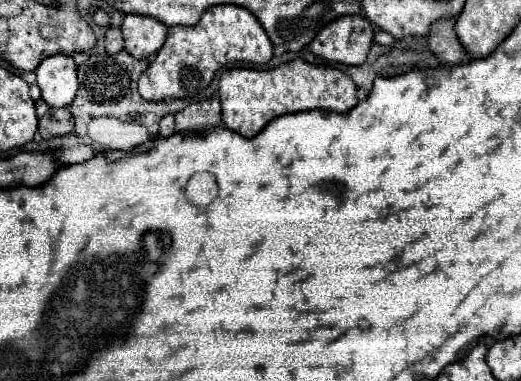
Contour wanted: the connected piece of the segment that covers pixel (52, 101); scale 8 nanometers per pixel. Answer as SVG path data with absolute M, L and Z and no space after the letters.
M59 54L45 58L35 70L37 84L43 100L51 108L65 108L75 100L77 92L77 66L71 56Z

